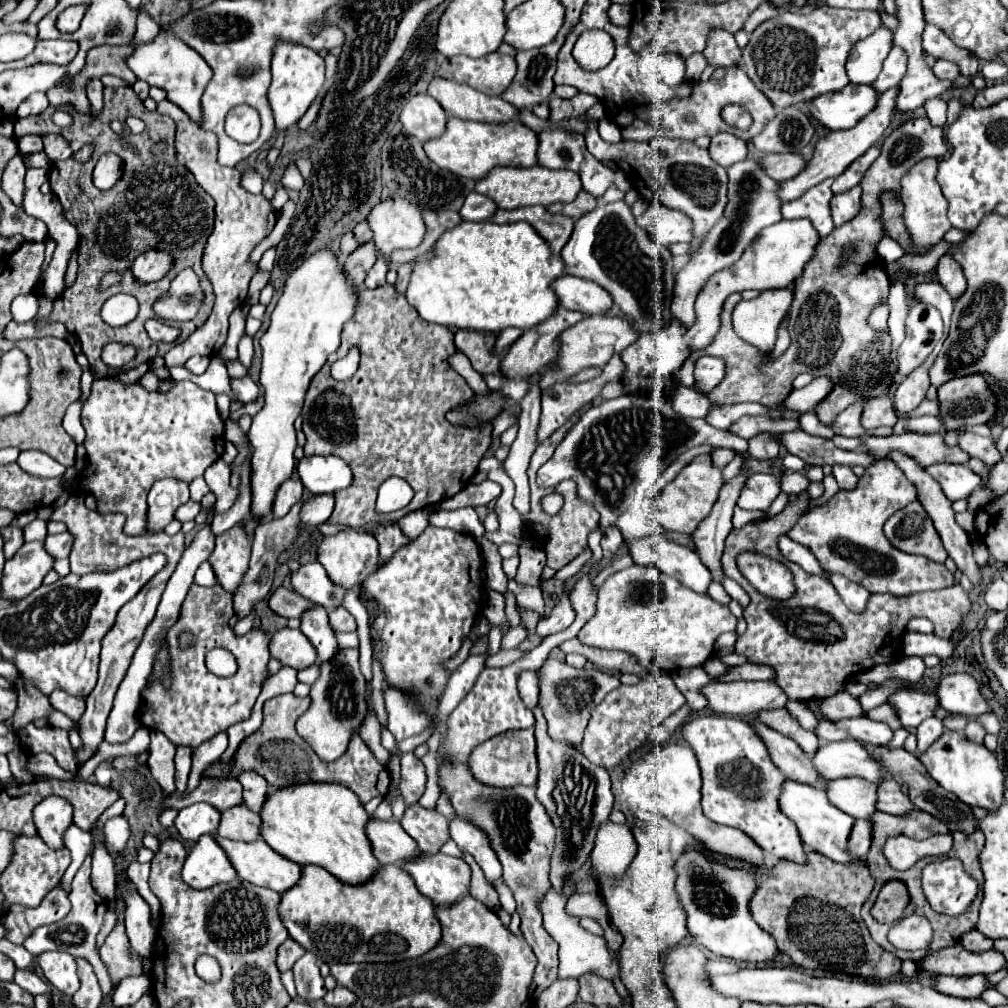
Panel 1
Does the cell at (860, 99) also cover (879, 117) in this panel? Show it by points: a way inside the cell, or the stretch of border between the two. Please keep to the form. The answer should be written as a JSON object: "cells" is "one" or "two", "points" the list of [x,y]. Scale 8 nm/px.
{"cells":"two","points":[[831,131],[856,126],[864,116],[867,116],[876,108],[881,93]]}

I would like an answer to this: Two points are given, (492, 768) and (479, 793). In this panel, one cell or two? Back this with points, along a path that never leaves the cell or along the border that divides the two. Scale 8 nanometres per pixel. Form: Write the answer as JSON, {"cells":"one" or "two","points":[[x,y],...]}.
{"cells":"two","points":[[468,765],[472,776],[478,782],[486,784],[486,786],[501,789],[513,788],[519,785],[535,787]]}

